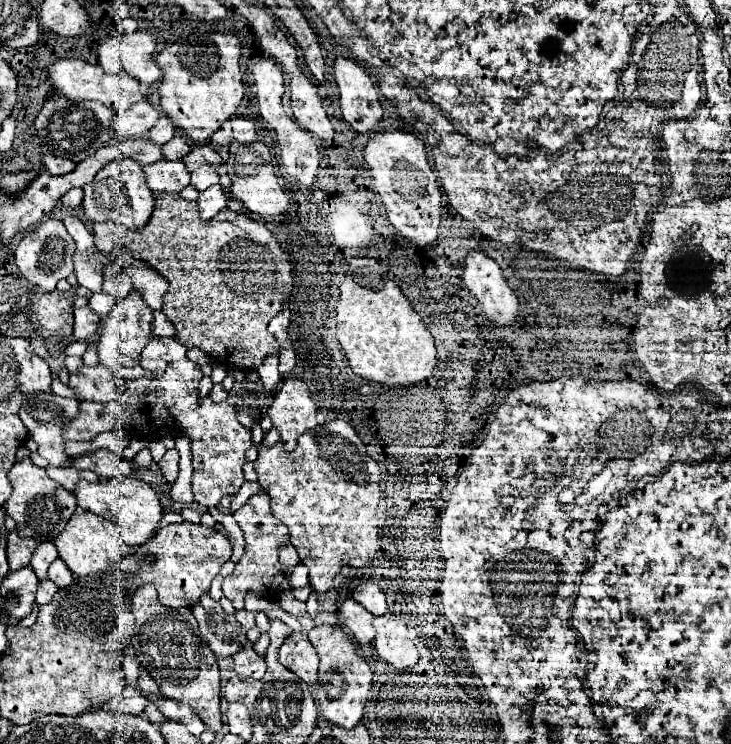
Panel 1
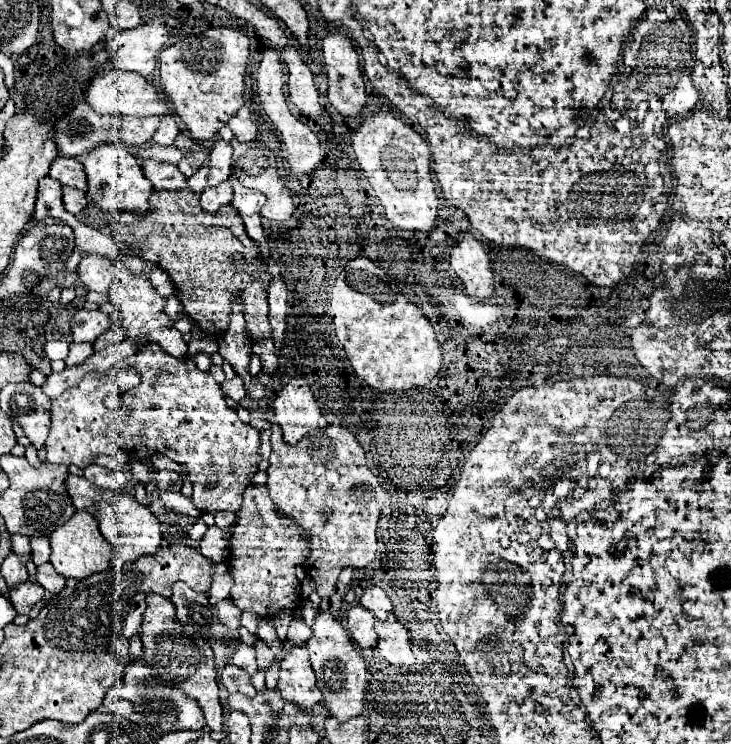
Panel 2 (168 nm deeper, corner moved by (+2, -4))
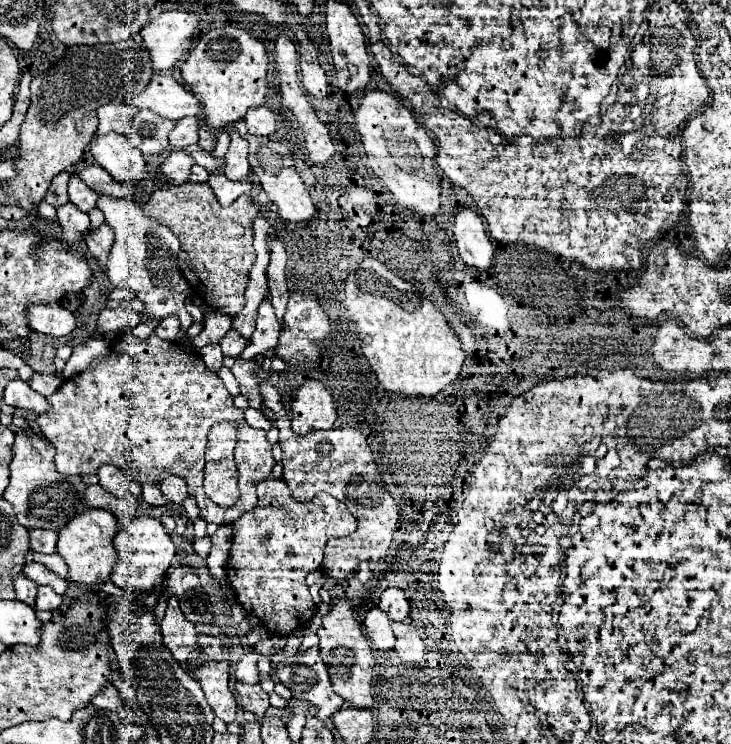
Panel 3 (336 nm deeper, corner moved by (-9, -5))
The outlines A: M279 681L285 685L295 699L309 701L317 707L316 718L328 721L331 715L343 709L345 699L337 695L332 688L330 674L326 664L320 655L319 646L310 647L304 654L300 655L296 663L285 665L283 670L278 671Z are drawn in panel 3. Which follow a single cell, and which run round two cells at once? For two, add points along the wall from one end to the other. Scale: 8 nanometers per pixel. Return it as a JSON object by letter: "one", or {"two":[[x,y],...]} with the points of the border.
{"A":"one"}

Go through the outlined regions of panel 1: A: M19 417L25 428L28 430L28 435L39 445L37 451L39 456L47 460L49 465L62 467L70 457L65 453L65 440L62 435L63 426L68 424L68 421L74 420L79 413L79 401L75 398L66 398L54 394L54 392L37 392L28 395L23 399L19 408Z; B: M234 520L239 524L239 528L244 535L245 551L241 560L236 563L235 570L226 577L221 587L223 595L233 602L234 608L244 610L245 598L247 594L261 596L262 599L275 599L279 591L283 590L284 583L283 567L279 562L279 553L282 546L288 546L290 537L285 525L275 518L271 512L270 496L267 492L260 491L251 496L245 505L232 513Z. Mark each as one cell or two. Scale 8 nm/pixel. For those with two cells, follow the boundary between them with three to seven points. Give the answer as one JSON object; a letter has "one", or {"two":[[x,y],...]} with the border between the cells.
{"A":"one","B":"one"}

